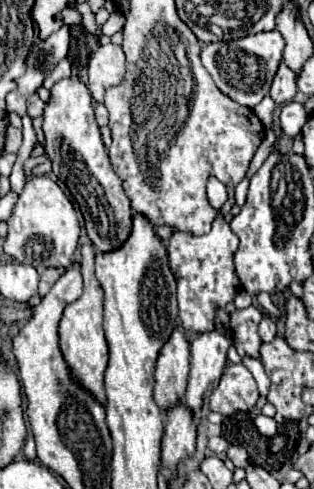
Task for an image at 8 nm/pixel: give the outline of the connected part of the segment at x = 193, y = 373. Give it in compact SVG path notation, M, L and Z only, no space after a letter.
M210 330L202 332L192 340L190 350L190 378L184 396L184 404L198 412L202 406L204 392L222 376L226 366L226 352L230 348L230 338L224 332Z

